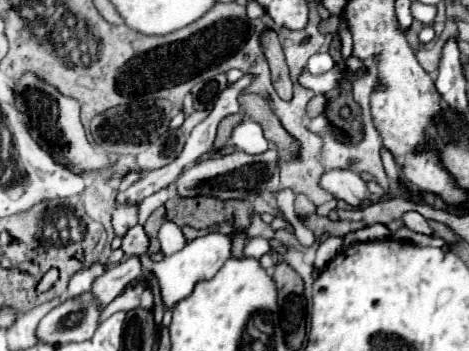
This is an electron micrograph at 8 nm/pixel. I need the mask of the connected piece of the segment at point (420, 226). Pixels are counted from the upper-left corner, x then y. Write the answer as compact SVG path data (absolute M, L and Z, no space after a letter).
M405 212L403 214L403 224L407 228L411 228L413 232L421 232L421 234L433 234L433 230L429 228L429 222L419 214L419 212Z

